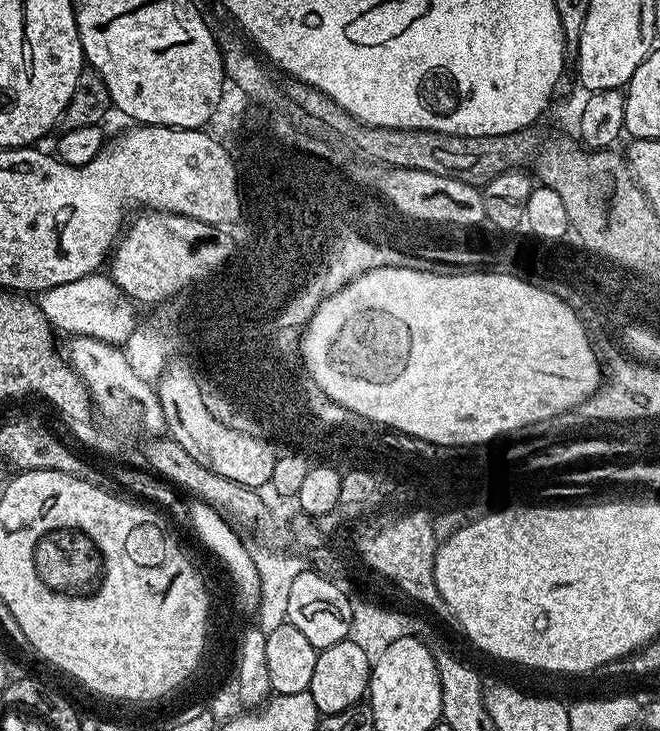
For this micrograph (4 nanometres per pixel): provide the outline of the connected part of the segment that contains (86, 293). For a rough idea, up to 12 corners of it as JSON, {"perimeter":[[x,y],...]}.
{"perimeter":[[111,275],[39,293],[57,333],[127,345],[133,301]]}

